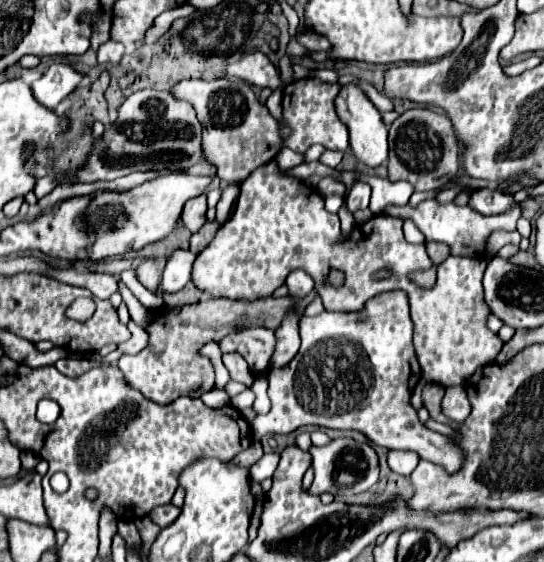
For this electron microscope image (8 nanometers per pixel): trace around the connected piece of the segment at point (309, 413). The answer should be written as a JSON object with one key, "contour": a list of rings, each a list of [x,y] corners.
{"contour":[[[402,290],[384,292],[372,298],[362,312],[330,312],[324,310],[318,316],[300,318],[300,338],[302,346],[294,360],[284,368],[272,368],[268,372],[268,396],[272,408],[266,416],[256,416],[252,420],[254,440],[260,442],[264,436],[290,434],[300,426],[324,426],[332,430],[356,430],[362,432],[370,442],[388,450],[412,450],[422,460],[434,462],[448,474],[456,474],[466,462],[462,448],[438,432],[428,430],[420,424],[418,414],[408,404],[410,392],[418,384],[422,370],[412,344],[414,324],[408,310],[408,296]]]}

